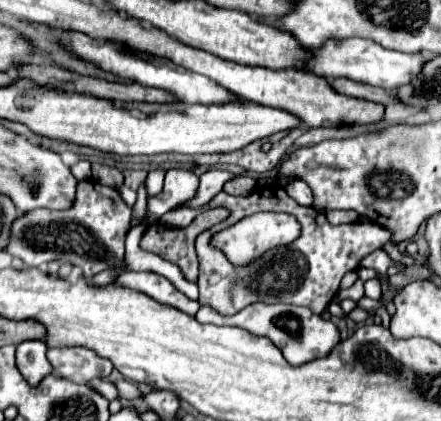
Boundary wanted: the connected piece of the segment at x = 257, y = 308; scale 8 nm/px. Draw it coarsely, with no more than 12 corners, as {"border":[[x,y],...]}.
{"border":[[253,303],[225,317],[211,305],[197,321],[269,337],[291,365],[339,343],[331,321],[305,307]]}

